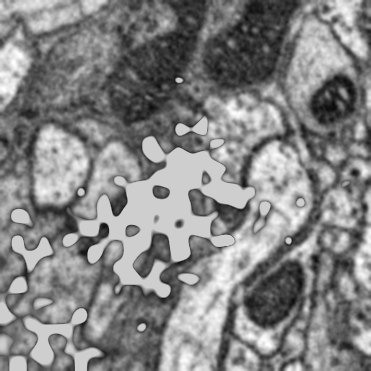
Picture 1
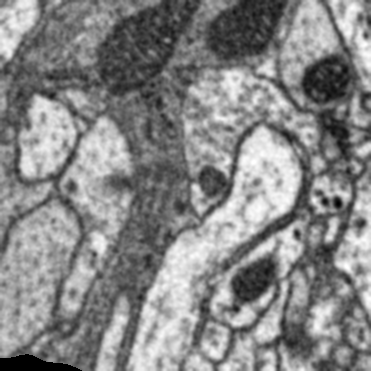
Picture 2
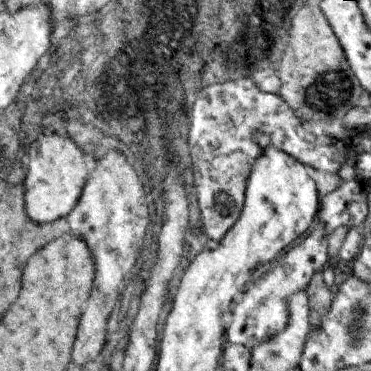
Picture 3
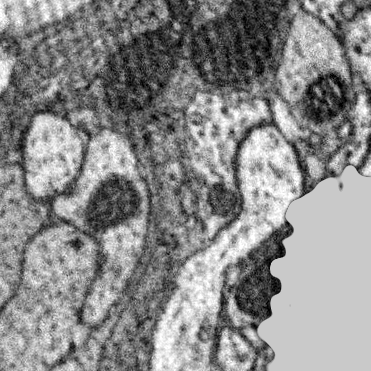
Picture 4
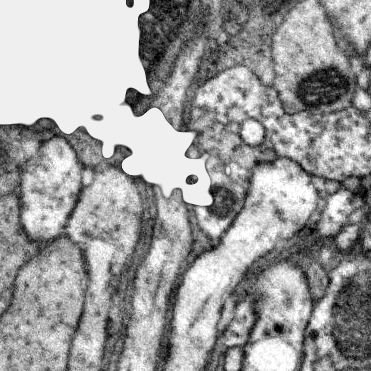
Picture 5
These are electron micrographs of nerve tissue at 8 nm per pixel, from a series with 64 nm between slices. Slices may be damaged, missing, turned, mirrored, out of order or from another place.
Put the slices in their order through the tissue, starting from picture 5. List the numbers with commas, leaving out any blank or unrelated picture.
5, 3, 2, 1, 4

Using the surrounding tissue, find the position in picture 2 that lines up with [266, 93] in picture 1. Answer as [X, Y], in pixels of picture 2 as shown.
[260, 73]

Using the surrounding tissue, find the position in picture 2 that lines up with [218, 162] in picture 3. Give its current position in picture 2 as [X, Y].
[208, 139]

